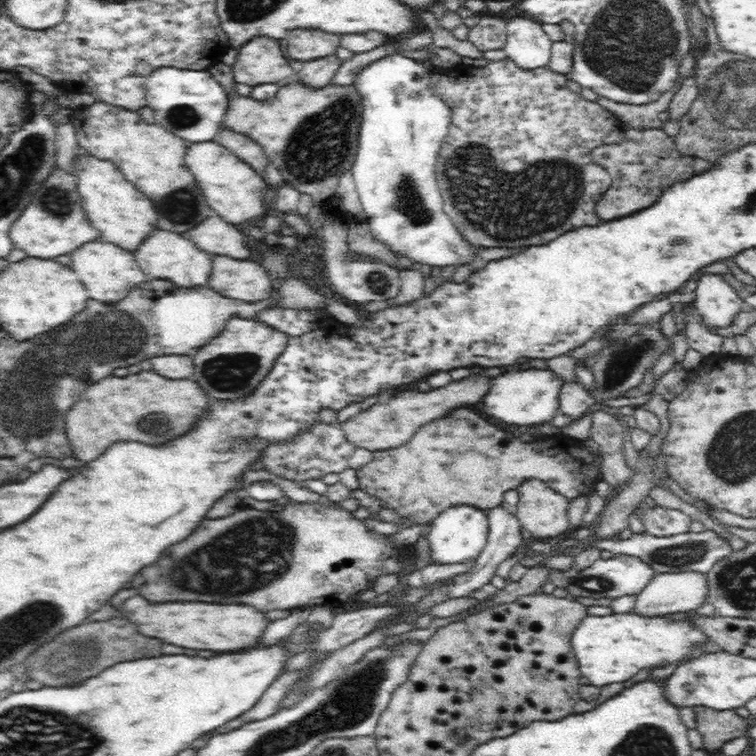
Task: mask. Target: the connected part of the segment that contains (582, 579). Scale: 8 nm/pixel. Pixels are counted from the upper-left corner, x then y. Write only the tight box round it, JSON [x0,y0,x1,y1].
[545,555,654,598]

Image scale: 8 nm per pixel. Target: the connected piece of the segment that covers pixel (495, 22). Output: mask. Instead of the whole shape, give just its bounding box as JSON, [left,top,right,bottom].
[468,15,507,52]

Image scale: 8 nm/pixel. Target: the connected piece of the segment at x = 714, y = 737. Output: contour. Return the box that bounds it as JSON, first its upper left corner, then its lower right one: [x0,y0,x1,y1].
[694,707,750,751]

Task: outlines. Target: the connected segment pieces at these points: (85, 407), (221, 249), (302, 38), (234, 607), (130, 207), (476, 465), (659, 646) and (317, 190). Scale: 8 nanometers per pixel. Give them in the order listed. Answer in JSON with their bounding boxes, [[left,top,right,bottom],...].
[[66,370,210,462],[184,218,250,260],[286,30,339,62],[121,595,267,650],[71,144,158,250],[356,408,602,526],[569,613,708,686],[221,81,359,205]]

